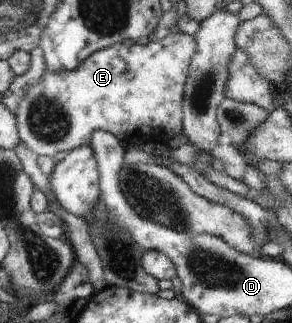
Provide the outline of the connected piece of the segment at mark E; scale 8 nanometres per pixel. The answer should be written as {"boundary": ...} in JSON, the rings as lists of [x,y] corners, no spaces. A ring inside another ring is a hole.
{"boundary":[[[169,33],[146,45],[125,45],[121,42],[92,53],[73,71],[45,70],[41,79],[29,88],[16,109],[18,136],[39,156],[52,157],[56,153],[89,146],[95,130],[112,133],[118,140],[141,143],[143,140],[168,143],[182,133],[182,101],[184,85],[189,75],[190,61],[196,52],[194,36]]]}

